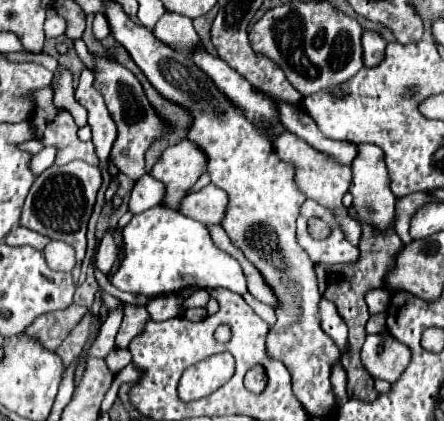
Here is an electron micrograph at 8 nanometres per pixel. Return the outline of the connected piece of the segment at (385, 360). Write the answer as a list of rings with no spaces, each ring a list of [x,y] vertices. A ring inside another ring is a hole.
[[[378,334],[367,335],[360,352],[361,363],[373,377],[397,381],[411,360],[411,351],[392,336],[385,341]]]

